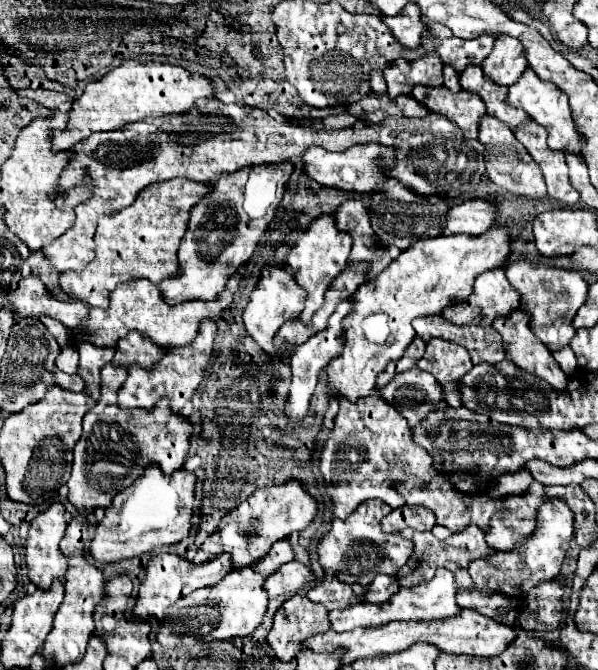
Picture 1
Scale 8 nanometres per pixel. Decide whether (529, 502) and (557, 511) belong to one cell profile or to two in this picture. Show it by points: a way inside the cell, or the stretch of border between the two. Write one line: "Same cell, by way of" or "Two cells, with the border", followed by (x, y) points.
Two cells, with the border (506, 552), (514, 550), (516, 545), (523, 543), (535, 531), (536, 513), (540, 505), (543, 505), (545, 502)

